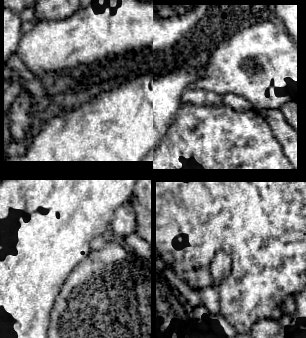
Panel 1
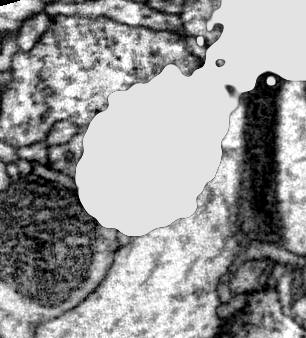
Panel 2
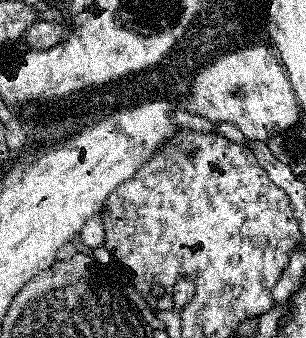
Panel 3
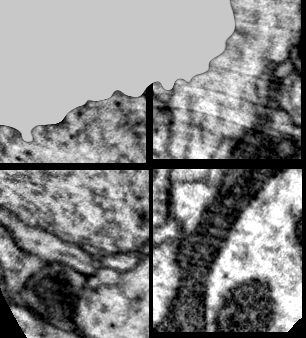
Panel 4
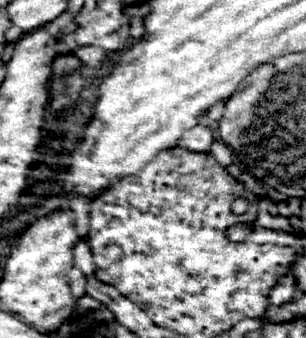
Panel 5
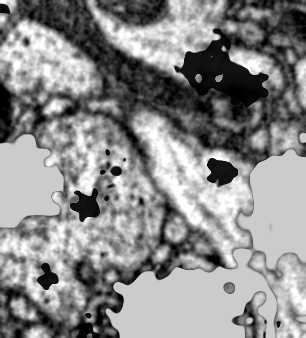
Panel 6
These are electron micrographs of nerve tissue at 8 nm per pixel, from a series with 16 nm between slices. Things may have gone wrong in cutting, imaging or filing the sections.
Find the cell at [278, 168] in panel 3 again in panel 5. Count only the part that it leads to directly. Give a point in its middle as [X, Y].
[131, 316]

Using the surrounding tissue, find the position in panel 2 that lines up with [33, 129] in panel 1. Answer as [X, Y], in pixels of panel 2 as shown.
[236, 269]

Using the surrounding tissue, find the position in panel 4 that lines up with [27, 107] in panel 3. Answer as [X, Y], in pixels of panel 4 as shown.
[289, 150]

